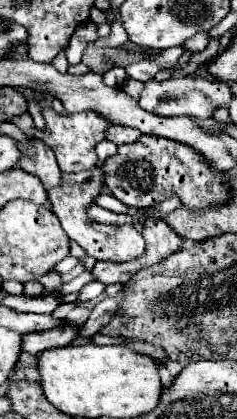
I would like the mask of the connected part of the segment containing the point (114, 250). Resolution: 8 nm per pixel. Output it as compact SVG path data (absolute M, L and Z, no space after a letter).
M100 168L86 170L86 172L80 172L80 174L66 174L66 176L62 176L62 184L48 192L52 210L58 216L60 224L64 226L64 232L70 236L70 240L78 242L86 250L88 256L92 256L96 260L108 260L108 262L136 260L144 254L146 242L144 242L144 236L132 224L124 224L124 226L96 224L96 222L90 222L84 214L86 208L100 194L102 186L104 186L104 180L102 180L102 170Z

